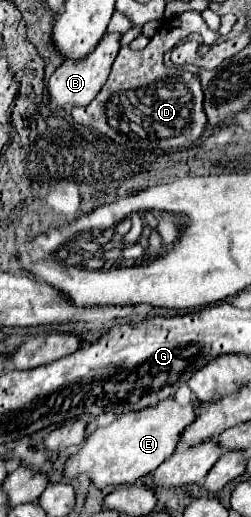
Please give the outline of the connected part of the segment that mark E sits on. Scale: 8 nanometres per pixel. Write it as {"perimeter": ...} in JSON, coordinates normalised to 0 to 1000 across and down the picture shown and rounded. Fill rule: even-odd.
{"perimeter":[[[681,770],[633,778],[618,789],[482,801],[458,816],[442,816],[418,828],[386,828],[371,839],[339,847],[331,867],[291,874],[259,894],[251,925],[299,928],[323,917],[347,917],[371,940],[394,948],[434,940],[530,936],[554,925],[625,909],[697,874],[713,859],[713,839],[769,812],[777,812],[769,781],[713,785]]]}

